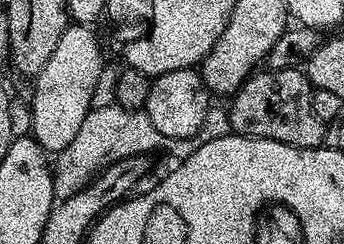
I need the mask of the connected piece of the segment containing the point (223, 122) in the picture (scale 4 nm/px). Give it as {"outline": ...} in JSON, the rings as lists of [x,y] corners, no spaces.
{"outline":[[[110,103],[110,105],[95,106],[90,109],[86,115],[86,119],[82,122],[78,132],[64,150],[57,152],[53,164],[53,176],[52,184],[54,185],[54,195],[57,202],[62,200],[68,200],[87,187],[88,183],[92,181],[98,172],[102,171],[109,163],[114,163],[120,159],[124,159],[127,156],[151,154],[152,151],[160,150],[166,151],[172,155],[173,160],[182,161],[186,157],[193,156],[194,153],[201,148],[206,141],[217,140],[218,137],[231,134],[232,126],[229,123],[229,115],[227,110],[221,106],[216,105],[209,106],[205,116],[205,120],[202,121],[202,127],[199,129],[198,134],[194,137],[188,138],[170,138],[165,134],[159,133],[158,129],[154,127],[154,123],[150,121],[150,117],[142,109],[122,107],[117,103]]]}

